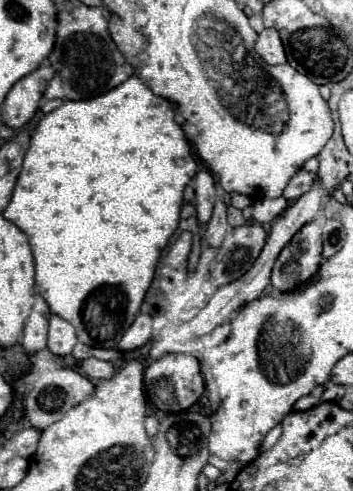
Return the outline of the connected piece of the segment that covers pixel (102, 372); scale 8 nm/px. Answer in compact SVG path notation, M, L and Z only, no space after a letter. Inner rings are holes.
M88 357L88 359L84 359L82 363L80 363L80 367L82 367L82 371L90 377L90 379L108 379L112 373L114 373L114 369L112 369L112 365L108 363L108 361L102 361L102 359L96 359L96 357Z

